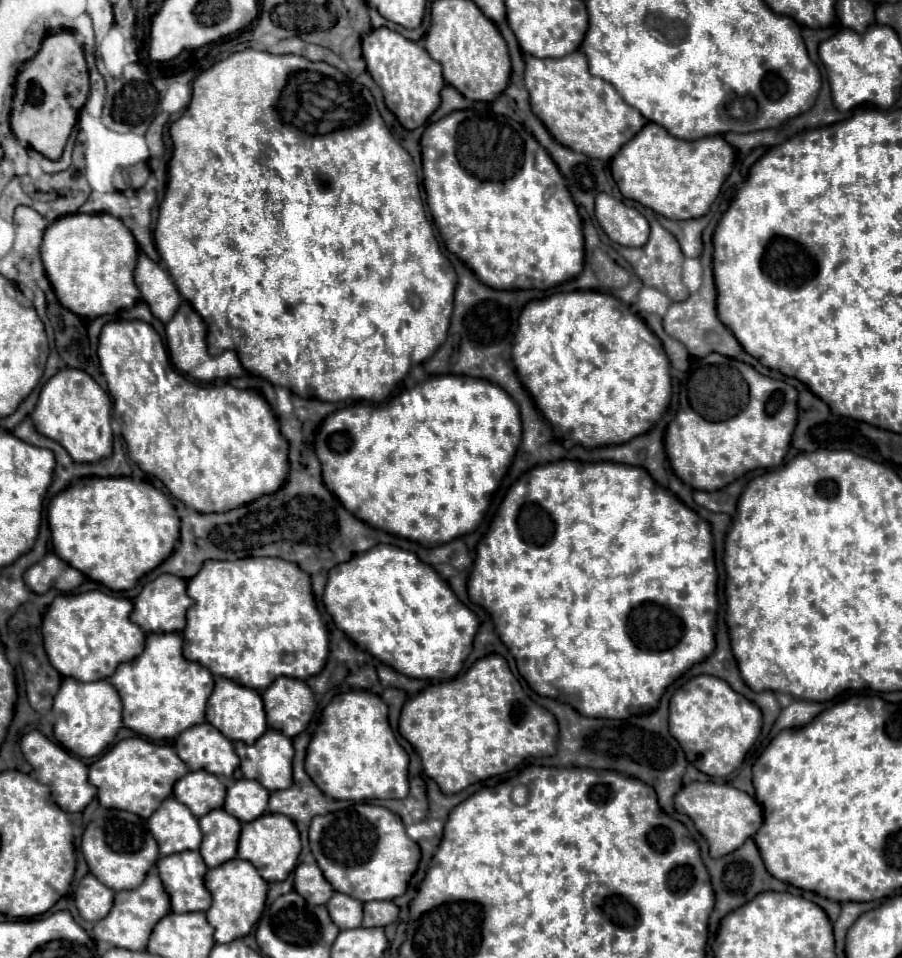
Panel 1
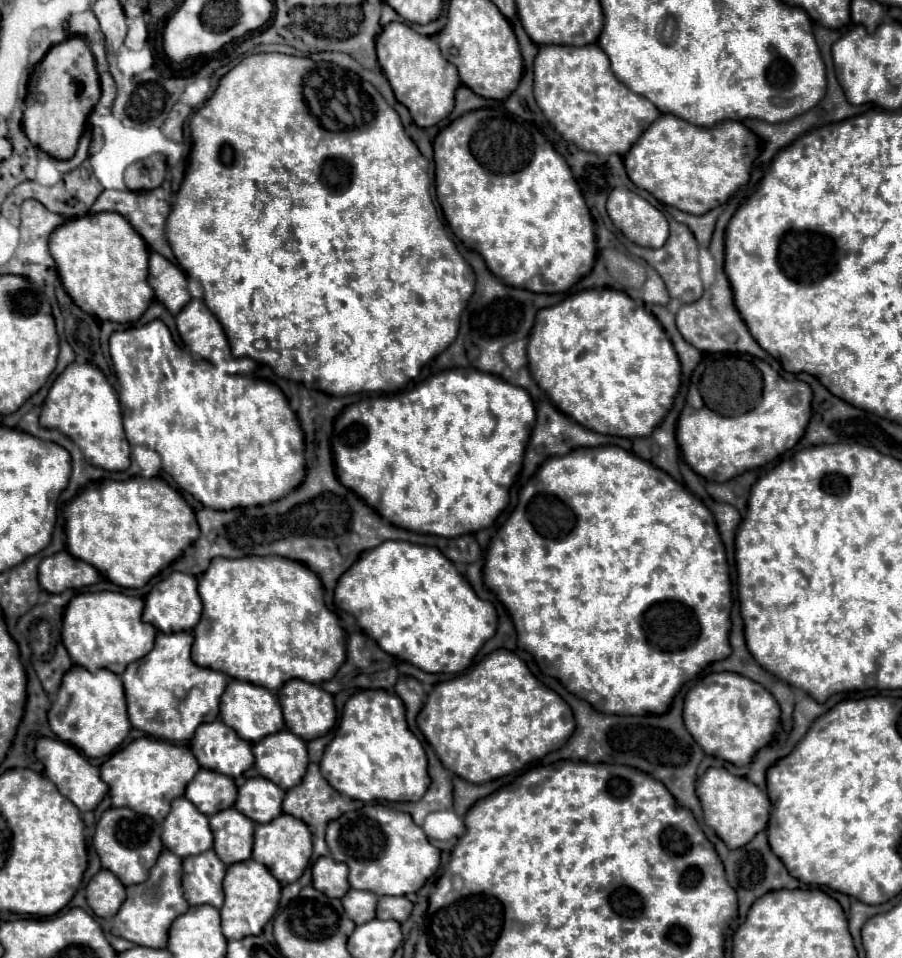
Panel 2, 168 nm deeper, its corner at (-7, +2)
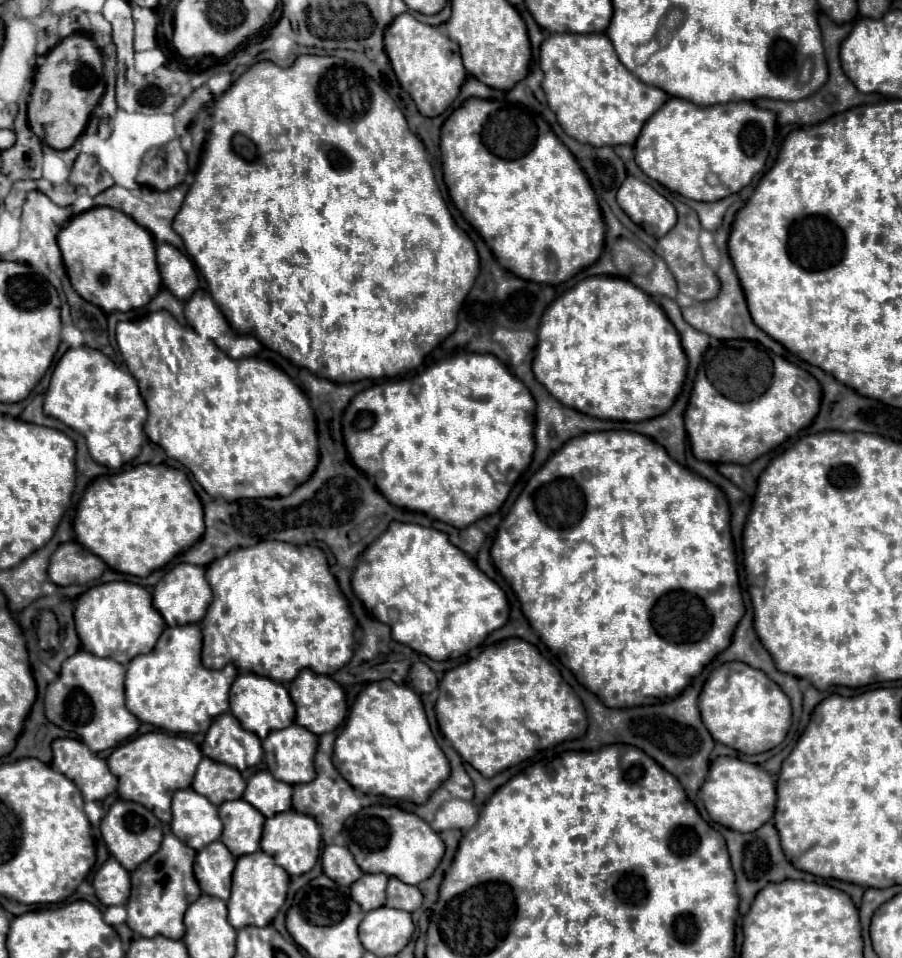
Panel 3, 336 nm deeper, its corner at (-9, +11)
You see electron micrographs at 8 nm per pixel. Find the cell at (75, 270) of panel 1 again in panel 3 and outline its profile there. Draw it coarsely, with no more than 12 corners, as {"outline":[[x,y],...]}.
{"outline":[[97,206],[57,236],[69,280],[103,312],[161,288],[155,240]]}

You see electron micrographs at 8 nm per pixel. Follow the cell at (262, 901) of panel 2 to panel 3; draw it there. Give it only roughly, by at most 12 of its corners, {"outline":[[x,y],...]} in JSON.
{"outline":[[263,850],[237,858],[229,924],[271,924],[289,874]]}

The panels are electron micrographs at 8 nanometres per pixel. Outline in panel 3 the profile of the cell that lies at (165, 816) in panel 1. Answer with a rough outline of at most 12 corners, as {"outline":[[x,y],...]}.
{"outline":[[195,790],[173,796],[171,830],[201,850],[219,840],[217,806]]}

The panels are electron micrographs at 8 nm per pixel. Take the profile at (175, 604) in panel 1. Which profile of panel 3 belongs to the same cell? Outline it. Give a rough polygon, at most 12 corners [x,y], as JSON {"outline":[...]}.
{"outline":[[177,564],[153,588],[167,626],[201,622],[205,568]]}

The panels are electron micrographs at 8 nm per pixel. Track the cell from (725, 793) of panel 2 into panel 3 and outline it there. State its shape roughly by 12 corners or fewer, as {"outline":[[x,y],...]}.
{"outline":[[711,762],[699,798],[713,822],[755,832],[777,792],[763,766]]}

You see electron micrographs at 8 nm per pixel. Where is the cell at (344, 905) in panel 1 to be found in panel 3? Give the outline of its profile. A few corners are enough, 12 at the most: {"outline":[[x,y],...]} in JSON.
{"outline":[[363,874],[351,898],[363,912],[385,906],[387,874]]}

